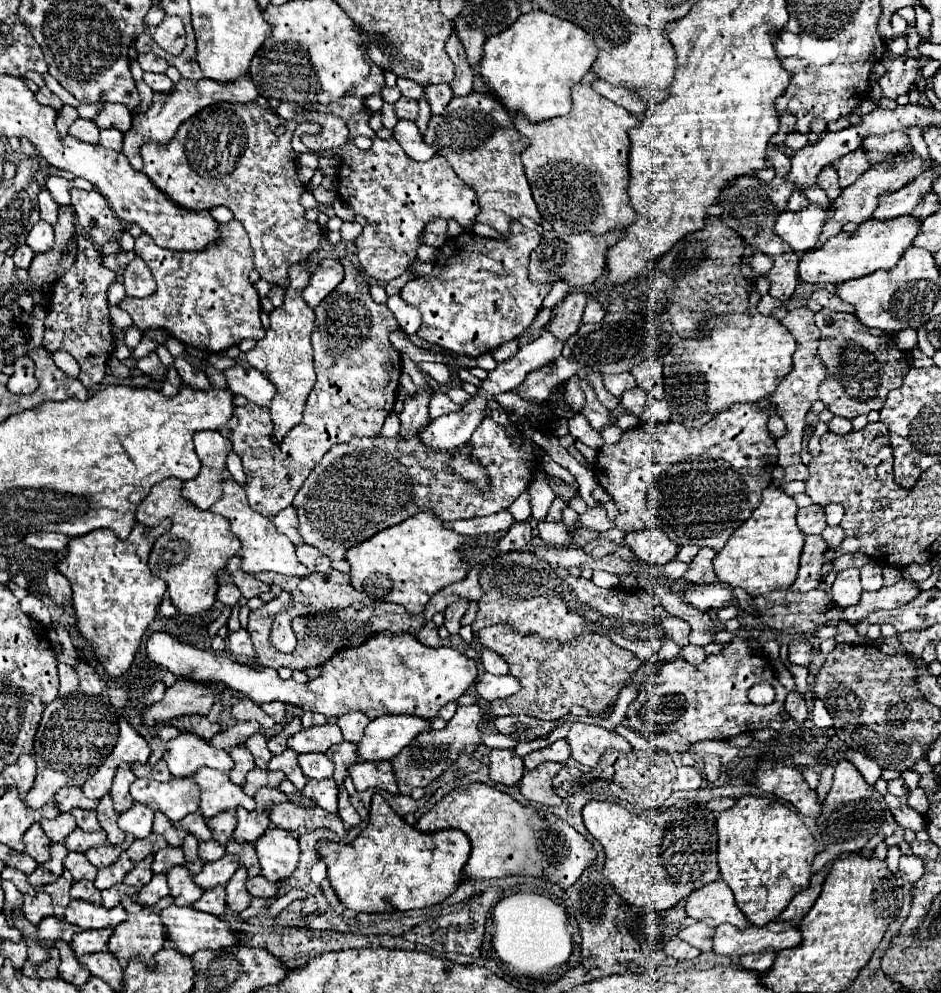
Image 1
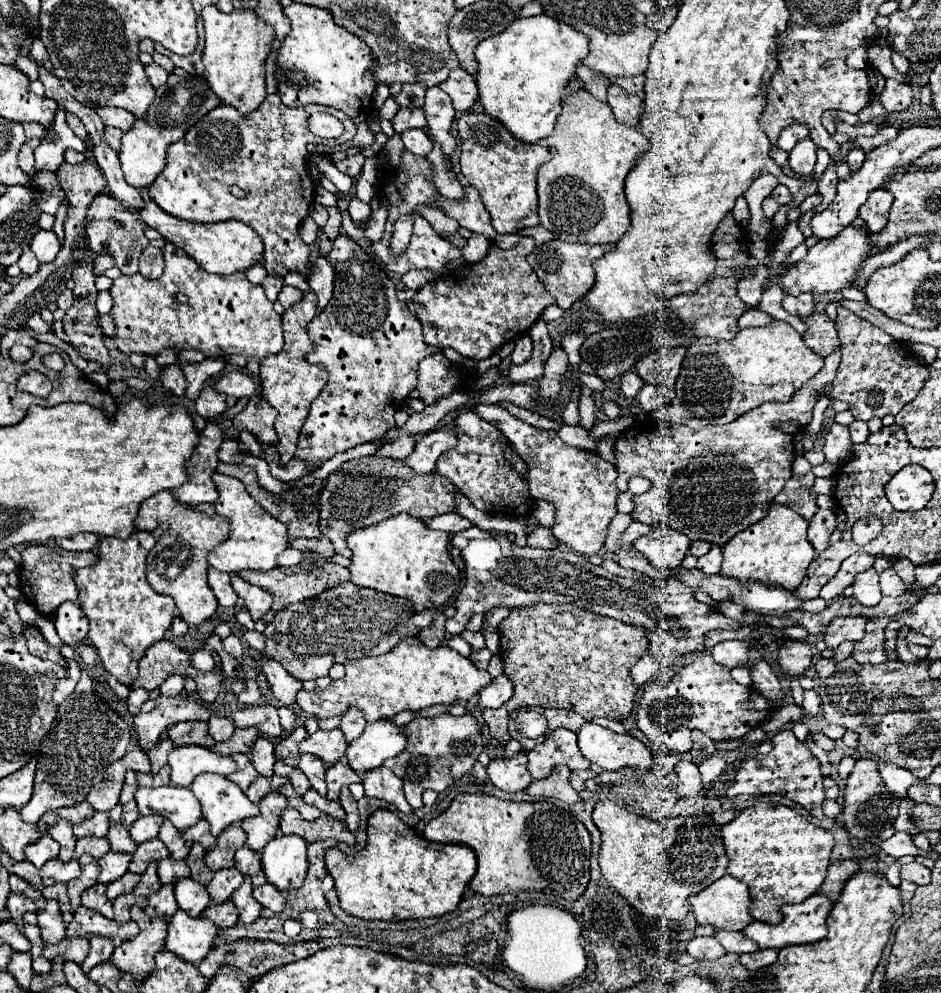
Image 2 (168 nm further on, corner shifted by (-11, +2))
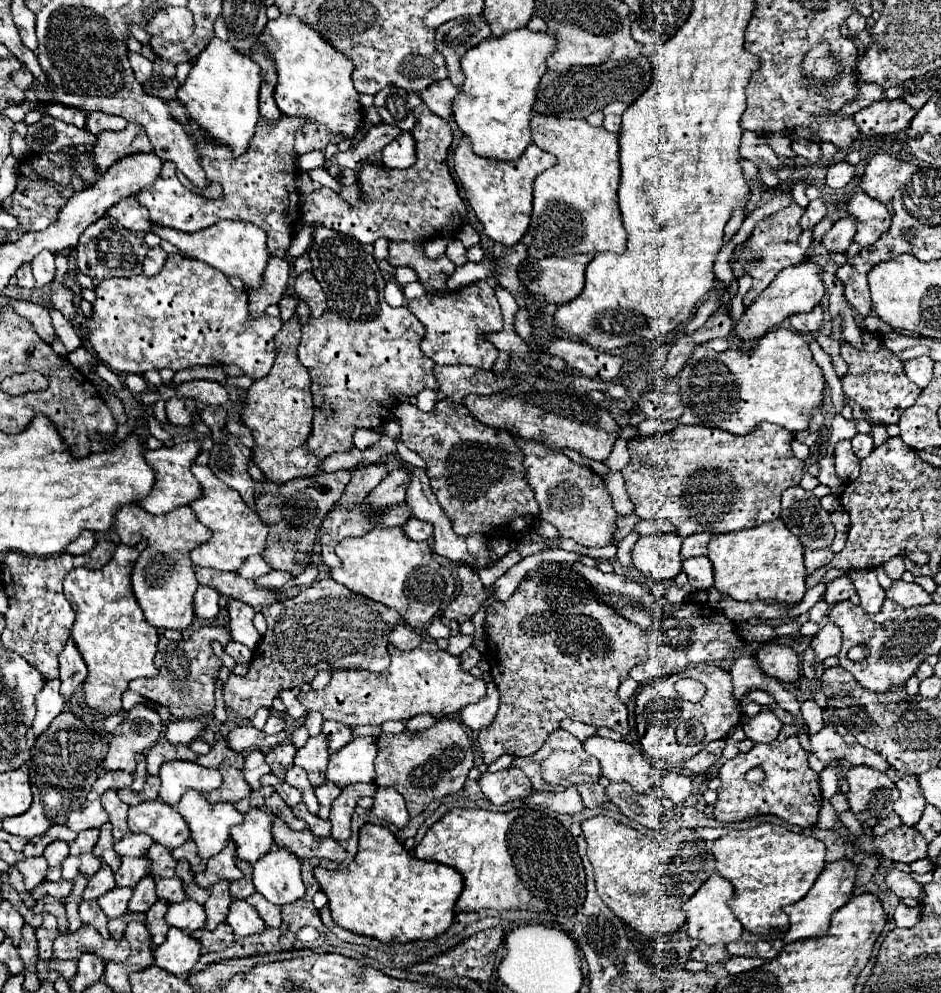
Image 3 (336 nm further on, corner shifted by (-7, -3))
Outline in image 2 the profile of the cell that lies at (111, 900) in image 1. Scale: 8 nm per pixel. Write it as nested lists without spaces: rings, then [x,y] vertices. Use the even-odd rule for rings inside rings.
[[[125,893],[121,897],[117,897],[117,901],[113,901],[113,911],[115,911],[115,921],[129,921],[129,907],[131,905],[139,905],[145,907],[147,905],[147,897],[137,897],[133,893]]]

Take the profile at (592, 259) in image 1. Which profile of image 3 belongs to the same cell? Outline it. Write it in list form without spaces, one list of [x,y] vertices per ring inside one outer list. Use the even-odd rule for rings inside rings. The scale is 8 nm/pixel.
[[[579,254],[579,256],[565,256],[565,258],[549,256],[543,260],[525,258],[519,266],[519,280],[523,282],[529,294],[543,296],[545,302],[567,304],[581,294],[583,284],[585,284],[585,268],[589,260],[593,260],[593,254]]]

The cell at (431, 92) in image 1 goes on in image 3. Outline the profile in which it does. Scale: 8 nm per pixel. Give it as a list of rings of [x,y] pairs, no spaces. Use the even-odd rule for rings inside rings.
[[[419,104],[413,114],[417,122],[411,134],[415,138],[417,160],[411,168],[387,170],[385,166],[367,162],[361,166],[361,200],[357,206],[349,206],[341,194],[329,188],[319,188],[301,198],[301,220],[339,230],[361,244],[371,244],[377,238],[427,244],[433,238],[441,238],[443,232],[453,226],[455,216],[465,224],[467,210],[447,166],[447,150],[453,140],[451,128],[425,104]]]

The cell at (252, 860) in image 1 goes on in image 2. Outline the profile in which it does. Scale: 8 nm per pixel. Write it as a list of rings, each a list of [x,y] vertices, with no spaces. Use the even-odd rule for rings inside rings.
[[[247,847],[237,849],[237,853],[235,853],[235,867],[241,869],[241,873],[247,875],[255,887],[267,883],[267,877],[265,877],[265,873],[261,869],[261,853],[253,853]]]

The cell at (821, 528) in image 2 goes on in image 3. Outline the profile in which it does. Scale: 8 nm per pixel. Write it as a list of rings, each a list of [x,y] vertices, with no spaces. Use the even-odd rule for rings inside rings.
[[[825,548],[825,550],[807,550],[805,552],[805,570],[807,570],[807,576],[813,574],[815,570],[819,570],[821,566],[827,566],[833,556],[835,556],[835,552],[829,550],[829,548]]]

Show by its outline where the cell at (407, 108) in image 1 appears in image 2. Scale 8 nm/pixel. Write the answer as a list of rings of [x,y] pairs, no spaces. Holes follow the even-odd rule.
[[[421,107],[417,109],[399,109],[397,115],[393,117],[393,127],[397,133],[413,127],[425,127],[425,111]]]

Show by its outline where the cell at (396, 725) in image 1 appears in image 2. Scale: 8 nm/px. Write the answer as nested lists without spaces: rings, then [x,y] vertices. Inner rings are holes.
[[[393,719],[369,723],[359,739],[349,743],[345,761],[357,771],[369,771],[383,765],[385,759],[395,757],[405,749],[405,729]]]

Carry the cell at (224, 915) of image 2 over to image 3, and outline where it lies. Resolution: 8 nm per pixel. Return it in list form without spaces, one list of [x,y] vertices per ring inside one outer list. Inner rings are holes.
[[[223,922],[221,926],[217,926],[217,930],[209,932],[209,930],[197,930],[191,934],[195,940],[201,942],[201,946],[207,950],[207,952],[219,952],[219,950],[225,950],[229,948],[233,942],[235,942],[235,936],[231,934],[229,926]]]

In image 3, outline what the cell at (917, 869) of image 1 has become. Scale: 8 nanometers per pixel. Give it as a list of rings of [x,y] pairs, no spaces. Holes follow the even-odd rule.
[[[895,868],[887,870],[887,874],[885,874],[885,886],[897,898],[917,898],[921,894],[921,890],[923,890],[909,874],[899,872]]]

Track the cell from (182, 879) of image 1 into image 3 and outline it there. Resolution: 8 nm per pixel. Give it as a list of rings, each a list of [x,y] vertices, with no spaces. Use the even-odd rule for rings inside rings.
[[[187,898],[179,904],[169,906],[165,922],[173,928],[179,928],[179,930],[185,930],[187,934],[191,934],[205,926],[205,910],[201,904]]]

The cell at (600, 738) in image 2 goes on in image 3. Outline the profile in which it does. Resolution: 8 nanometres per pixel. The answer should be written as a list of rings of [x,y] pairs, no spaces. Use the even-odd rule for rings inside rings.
[[[591,736],[583,742],[587,754],[601,762],[601,774],[611,782],[627,782],[637,794],[651,790],[661,774],[647,762],[647,758],[627,742],[613,742],[601,736]]]

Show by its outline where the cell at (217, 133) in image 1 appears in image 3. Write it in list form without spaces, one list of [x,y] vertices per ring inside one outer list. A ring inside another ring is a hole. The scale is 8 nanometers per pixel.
[[[281,116],[281,120],[273,124],[261,118],[249,150],[237,160],[231,156],[231,150],[223,146],[219,148],[217,144],[205,144],[201,132],[193,128],[191,132],[195,138],[197,152],[201,154],[201,166],[211,182],[219,182],[223,186],[223,198],[209,200],[179,184],[177,168],[173,162],[163,162],[163,170],[153,182],[153,186],[141,190],[135,198],[137,202],[141,202],[141,206],[149,210],[153,224],[169,226],[181,232],[197,232],[207,226],[213,226],[219,220],[251,222],[267,232],[267,246],[271,250],[271,256],[283,258],[293,238],[295,222],[299,220],[299,194],[295,188],[297,154],[293,142],[295,132],[301,130],[303,124],[305,122],[301,118]]]

